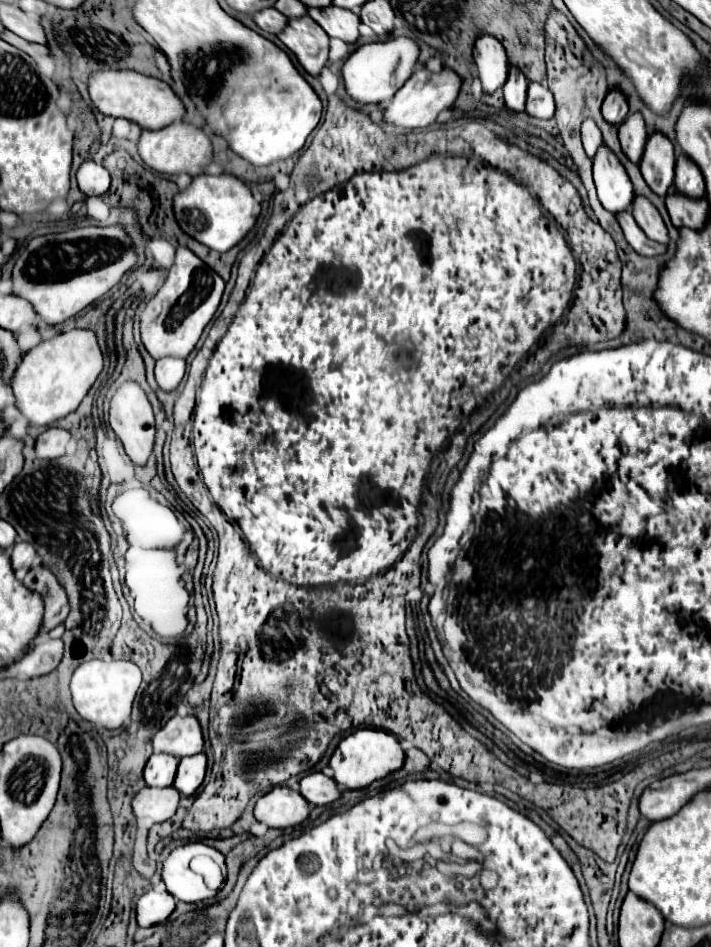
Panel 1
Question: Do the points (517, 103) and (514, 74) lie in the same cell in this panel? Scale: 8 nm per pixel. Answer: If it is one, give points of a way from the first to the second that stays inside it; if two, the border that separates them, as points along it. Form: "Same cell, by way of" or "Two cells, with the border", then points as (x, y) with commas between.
Same cell, by way of (512, 93)

